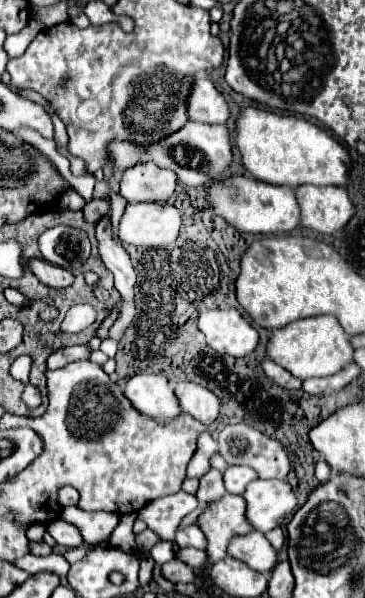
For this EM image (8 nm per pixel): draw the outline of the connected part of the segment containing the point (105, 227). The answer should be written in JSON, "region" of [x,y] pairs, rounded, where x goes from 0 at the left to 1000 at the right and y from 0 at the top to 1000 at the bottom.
{"region":[[[296,356],[285,366],[268,370],[263,376],[263,403],[268,403],[268,420],[274,430],[285,436],[285,443],[307,453],[312,460],[312,477],[323,483],[323,490],[340,497],[340,513],[334,513],[334,527],[318,537],[318,543],[301,550],[301,564],[307,567],[329,567],[340,550],[362,540],[367,533],[367,477],[373,477],[373,457],[367,446],[356,440],[351,423],[340,420],[340,413],[329,406],[318,406],[312,400],[312,386],[307,386],[307,360]]]}

